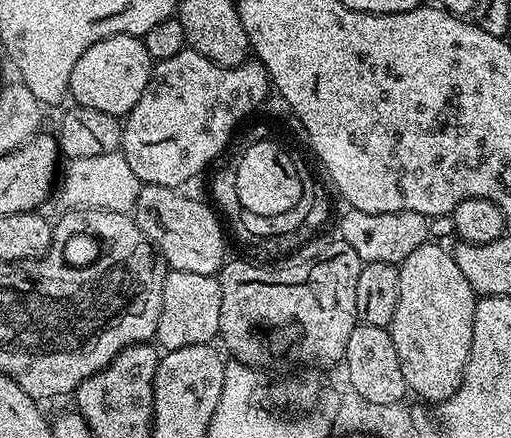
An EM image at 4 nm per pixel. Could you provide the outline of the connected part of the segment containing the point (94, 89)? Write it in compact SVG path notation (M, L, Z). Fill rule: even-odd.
M112 36L95 42L85 51L75 70L71 70L69 96L80 107L91 110L103 110L103 114L124 117L139 102L143 90L153 75L154 61L147 54L144 39L135 36Z

